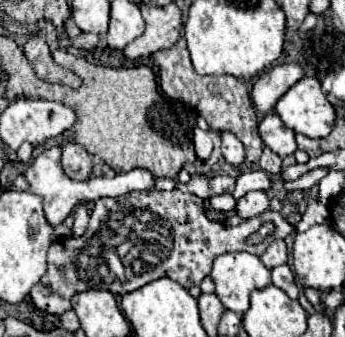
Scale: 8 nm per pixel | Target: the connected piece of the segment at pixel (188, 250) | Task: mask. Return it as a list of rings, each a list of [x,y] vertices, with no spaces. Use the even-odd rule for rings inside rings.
[[[173,189],[173,191],[133,191],[129,195],[115,197],[115,199],[105,197],[105,199],[95,201],[91,221],[89,221],[85,235],[65,237],[65,239],[55,241],[49,247],[49,253],[47,253],[49,271],[31,289],[31,301],[41,311],[47,311],[51,315],[61,315],[67,309],[71,309],[71,297],[75,293],[89,291],[89,289],[103,289],[103,291],[111,291],[113,295],[125,295],[125,293],[135,291],[135,289],[139,289],[155,279],[161,279],[161,277],[169,277],[169,279],[177,281],[179,285],[183,285],[185,289],[189,289],[193,285],[199,285],[203,281],[203,277],[209,275],[211,263],[217,255],[233,253],[233,251],[247,251],[253,255],[261,255],[273,239],[285,239],[291,231],[293,231],[293,227],[283,219],[283,215],[277,211],[271,211],[271,209],[263,211],[263,215],[257,215],[253,219],[245,219],[239,225],[215,223],[215,221],[207,219],[203,199],[199,199],[197,195],[191,195],[191,193],[183,193],[179,189]],[[265,221],[273,221],[277,225],[277,231],[259,245],[247,245],[247,237],[251,233],[255,233],[259,229],[259,225]]]

